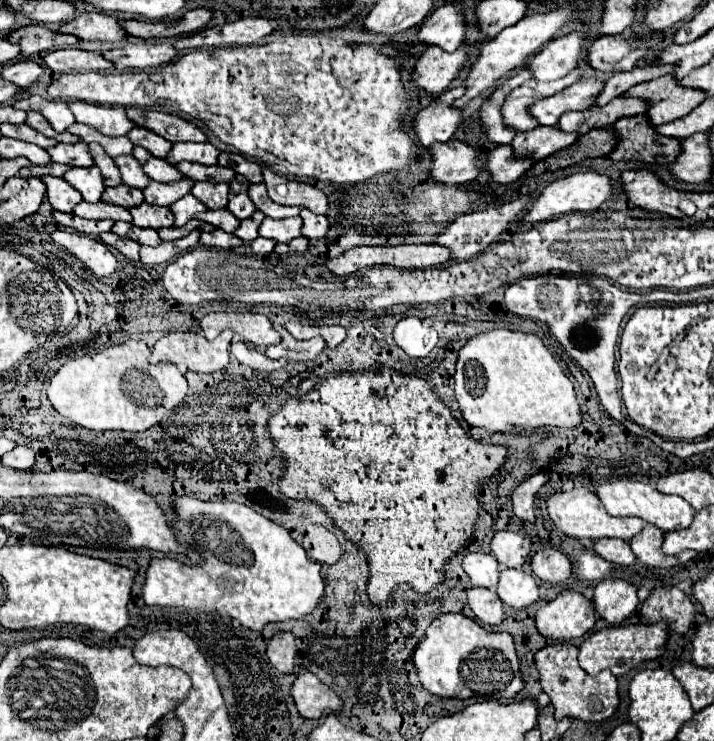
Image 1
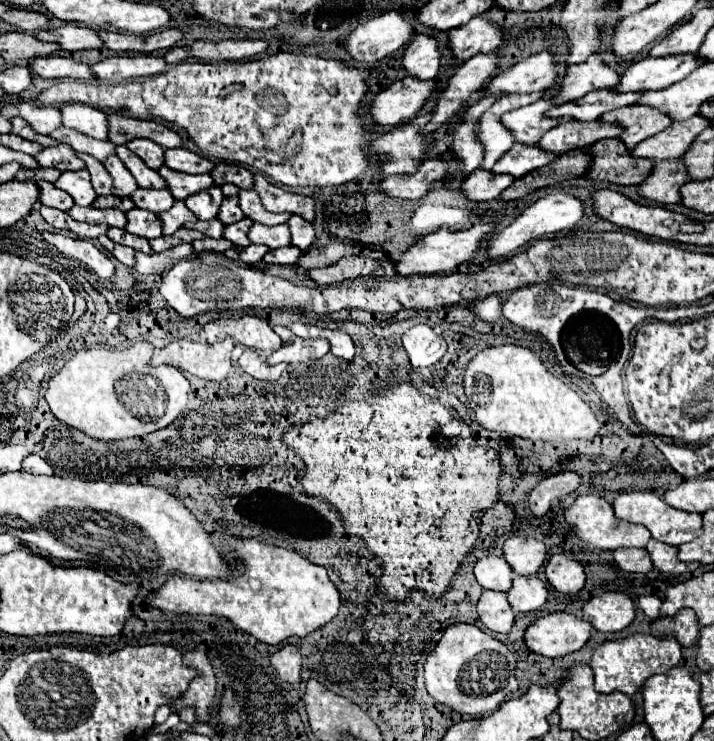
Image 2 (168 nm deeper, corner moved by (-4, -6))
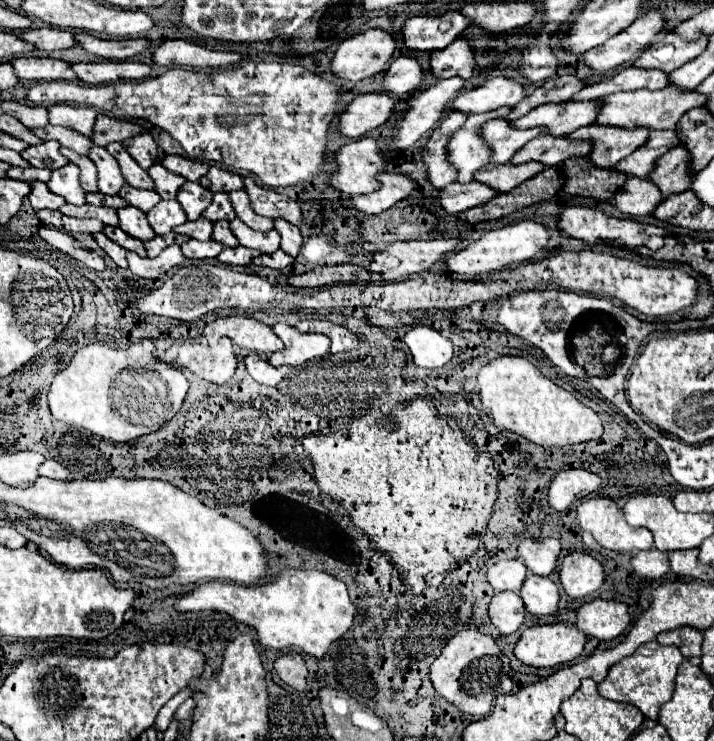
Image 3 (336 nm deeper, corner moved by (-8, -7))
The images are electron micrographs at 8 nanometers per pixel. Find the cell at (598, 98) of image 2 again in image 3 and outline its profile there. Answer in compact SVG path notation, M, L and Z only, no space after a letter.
M592 102L544 104L520 120L510 122L514 128L546 128L550 136L568 136L574 130L592 124Z

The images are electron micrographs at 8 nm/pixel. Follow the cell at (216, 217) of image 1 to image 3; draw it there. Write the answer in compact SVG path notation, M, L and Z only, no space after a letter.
M196 220L196 222L186 222L182 226L174 226L172 228L176 234L186 234L194 240L208 240L212 236L212 222L210 220Z

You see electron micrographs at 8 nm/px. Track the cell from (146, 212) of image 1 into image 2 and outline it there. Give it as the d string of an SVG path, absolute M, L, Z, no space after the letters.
M132 209L126 213L128 227L126 231L144 239L154 239L162 235L162 221L156 213L144 211L144 209Z

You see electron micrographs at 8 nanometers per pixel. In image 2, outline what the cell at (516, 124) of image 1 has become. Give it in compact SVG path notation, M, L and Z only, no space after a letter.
M544 91L528 93L528 95L512 93L512 95L502 97L500 101L496 101L480 117L478 131L480 131L480 141L484 143L484 149L486 149L482 169L492 169L494 163L498 159L502 159L510 151L510 147L514 145L514 135L512 135L512 131L508 131L508 127L504 127L502 115L508 113L508 111L512 111L512 109L518 109L522 105L530 105L530 103L542 99L542 97L544 97Z

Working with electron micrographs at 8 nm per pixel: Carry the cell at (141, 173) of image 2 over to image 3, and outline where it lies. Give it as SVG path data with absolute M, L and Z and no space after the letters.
M118 142L118 144L108 144L106 150L116 158L118 166L120 166L120 172L124 176L124 180L134 186L134 188L150 188L152 190L152 180L148 180L148 172L142 170L134 158L124 150L124 146Z

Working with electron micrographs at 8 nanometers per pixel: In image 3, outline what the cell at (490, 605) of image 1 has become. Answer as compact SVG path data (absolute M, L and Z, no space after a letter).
M500 592L490 602L490 620L502 634L516 632L526 620L526 608L516 592Z

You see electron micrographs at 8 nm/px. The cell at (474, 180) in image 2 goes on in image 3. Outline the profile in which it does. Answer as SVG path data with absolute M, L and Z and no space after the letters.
M452 182L438 192L440 208L448 214L458 214L468 208L486 204L494 196L496 192L492 192L492 188L484 188L484 184L476 184L476 182L468 182L468 184Z

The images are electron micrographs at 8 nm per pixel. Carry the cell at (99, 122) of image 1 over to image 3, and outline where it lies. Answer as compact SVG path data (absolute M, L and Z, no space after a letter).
M56 104L48 108L48 122L56 126L64 126L70 130L76 130L84 136L92 134L94 120L96 120L96 108L80 108L80 106L68 106L68 104Z

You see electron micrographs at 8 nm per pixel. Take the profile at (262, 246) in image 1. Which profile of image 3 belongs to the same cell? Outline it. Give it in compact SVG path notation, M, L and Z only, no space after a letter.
M238 246L238 248L224 248L216 258L218 258L218 262L228 264L228 266L246 266L258 254L260 254L258 250L250 250L250 248Z

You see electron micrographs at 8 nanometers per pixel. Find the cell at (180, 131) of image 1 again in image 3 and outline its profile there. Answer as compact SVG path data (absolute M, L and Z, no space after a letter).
M98 114L90 140L96 146L106 146L110 142L122 142L128 136L136 136L140 132L146 132L146 128L142 128L142 126L138 126L134 122L116 120L116 118L110 118L106 114Z

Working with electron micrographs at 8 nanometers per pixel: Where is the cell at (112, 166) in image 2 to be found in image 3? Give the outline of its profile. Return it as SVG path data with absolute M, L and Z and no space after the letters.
M94 146L88 152L88 158L96 164L98 168L98 190L102 194L118 194L118 190L124 186L124 178L120 174L118 162L108 154L106 148Z

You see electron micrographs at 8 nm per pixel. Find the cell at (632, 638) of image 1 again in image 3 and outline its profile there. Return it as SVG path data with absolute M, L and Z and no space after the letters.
M646 642L642 644L632 656L620 660L608 670L606 680L598 684L598 692L614 702L626 702L636 706L646 718L658 720L660 706L666 704L674 694L674 678L678 672L678 666L682 662L682 654L678 648L672 646L660 646L658 642Z

